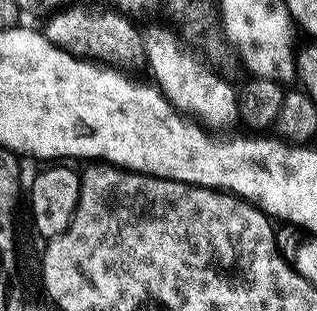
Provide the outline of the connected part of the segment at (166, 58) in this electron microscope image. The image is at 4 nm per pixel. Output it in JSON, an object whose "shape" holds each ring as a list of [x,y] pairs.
{"shape":[[[152,31],[144,35],[146,67],[147,70],[152,70],[152,75],[156,78],[154,83],[160,94],[181,115],[195,121],[209,132],[220,133],[216,131],[228,131],[232,126],[237,126],[237,88],[229,80],[220,78],[217,72],[195,54],[185,50],[174,38],[173,32],[169,31]]]}

